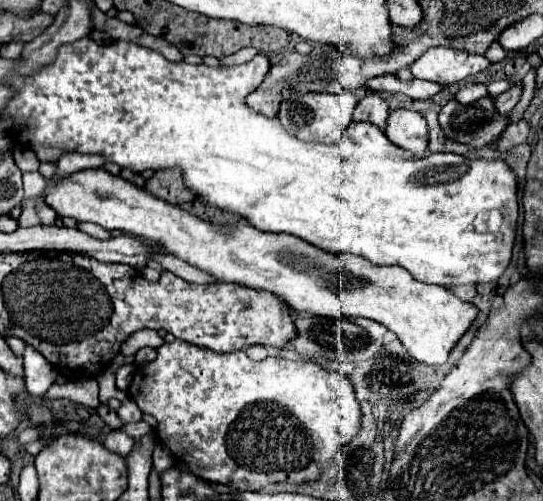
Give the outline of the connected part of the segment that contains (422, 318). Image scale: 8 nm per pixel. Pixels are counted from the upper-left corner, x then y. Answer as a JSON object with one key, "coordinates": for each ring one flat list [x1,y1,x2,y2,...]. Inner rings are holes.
{"coordinates":[[103,169,77,171,75,175,59,181,55,187,47,185,43,197,59,217,91,221,107,231,119,229,129,235,149,239,167,249,171,255,211,273,217,281,269,291,281,297,281,301,297,313,373,319,395,333,411,357,427,365,445,363,453,345,477,317,475,305,455,297,441,285,415,281,403,267,379,267,349,253,325,253,299,237,263,233,249,227,245,221,241,221,241,225,211,223,183,211,181,207,155,199,141,187,135,187]]}

